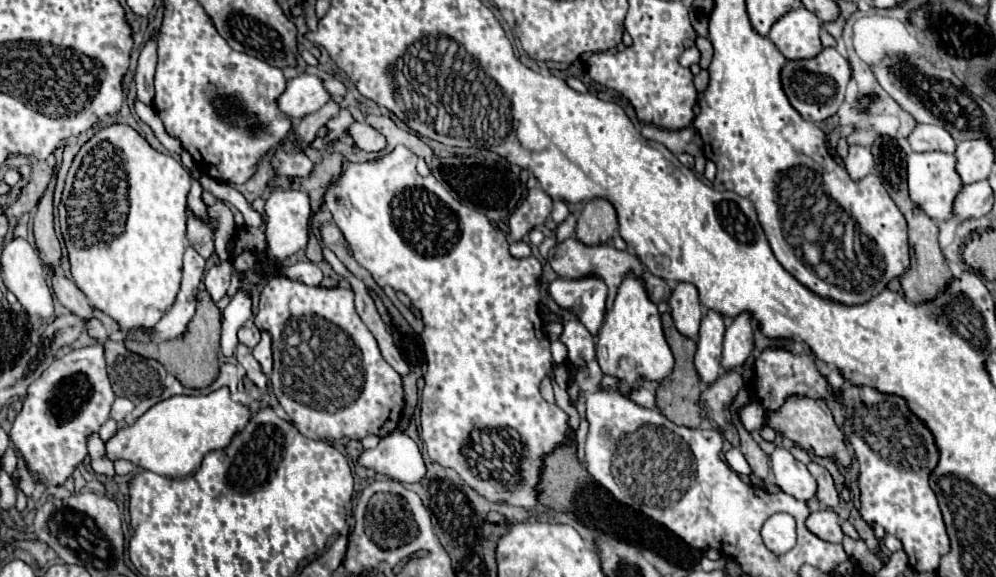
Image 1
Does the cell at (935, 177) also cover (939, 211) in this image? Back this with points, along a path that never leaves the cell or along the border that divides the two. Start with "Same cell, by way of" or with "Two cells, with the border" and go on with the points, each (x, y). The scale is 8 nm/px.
Same cell, by way of (935, 194)

